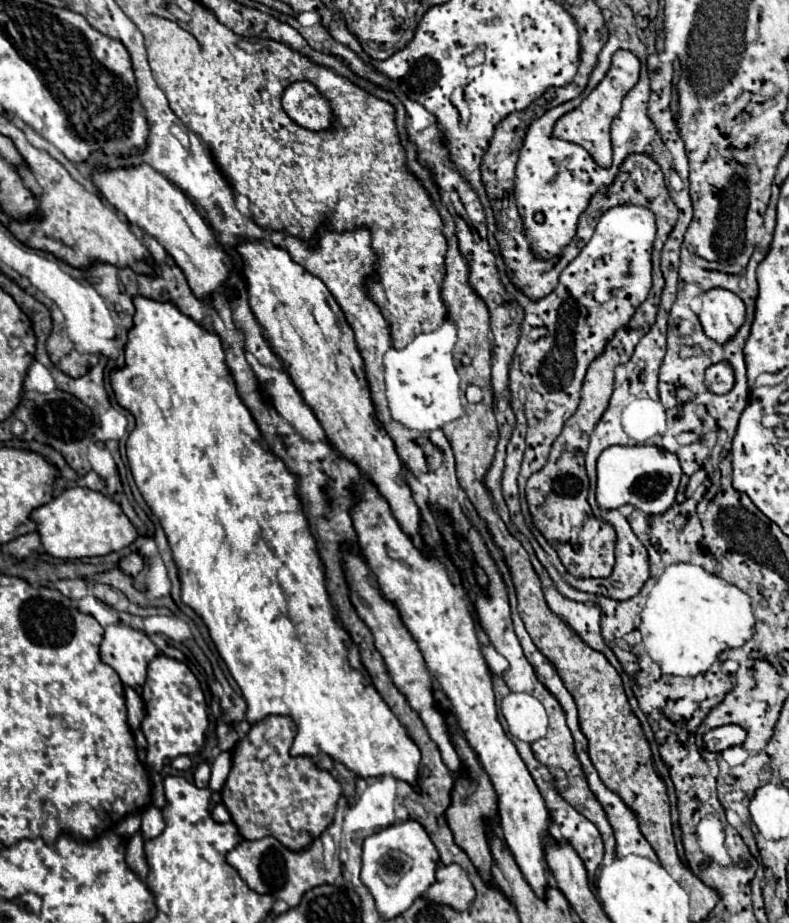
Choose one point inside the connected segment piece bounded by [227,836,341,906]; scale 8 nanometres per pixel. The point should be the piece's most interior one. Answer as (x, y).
(266, 865)

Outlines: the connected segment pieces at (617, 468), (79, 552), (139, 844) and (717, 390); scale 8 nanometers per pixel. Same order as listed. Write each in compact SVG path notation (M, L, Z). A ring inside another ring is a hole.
M609 446L597 460L597 504L607 510L633 504L647 514L661 514L675 502L679 480L681 466L673 452L657 446Z
M67 488L49 504L35 508L31 518L37 522L37 532L41 536L41 544L45 552L53 558L75 560L75 558L91 558L91 556L105 556L127 548L135 542L137 530L123 514L121 506L101 492L89 488Z
M137 832L137 836L129 838L127 844L127 864L129 868L133 868L133 872L137 872L143 880L149 874L149 866L145 860L145 852L143 852L143 836L141 832Z
M722 361L707 368L704 383L713 394L727 394L735 384L733 370L729 363Z

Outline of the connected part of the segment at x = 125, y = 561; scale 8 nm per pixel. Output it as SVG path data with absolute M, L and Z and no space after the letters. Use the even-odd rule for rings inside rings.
M137 552L121 558L121 562L119 562L119 568L121 568L125 574L129 574L129 576L137 576L137 574L143 570L143 566L145 566L145 562L143 562L143 558L141 558Z

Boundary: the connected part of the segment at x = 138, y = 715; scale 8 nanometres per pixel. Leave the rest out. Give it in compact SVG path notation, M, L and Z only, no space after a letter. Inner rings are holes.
M125 688L125 704L127 704L127 716L131 730L137 730L141 726L141 720L145 718L145 706L141 696L133 688Z

